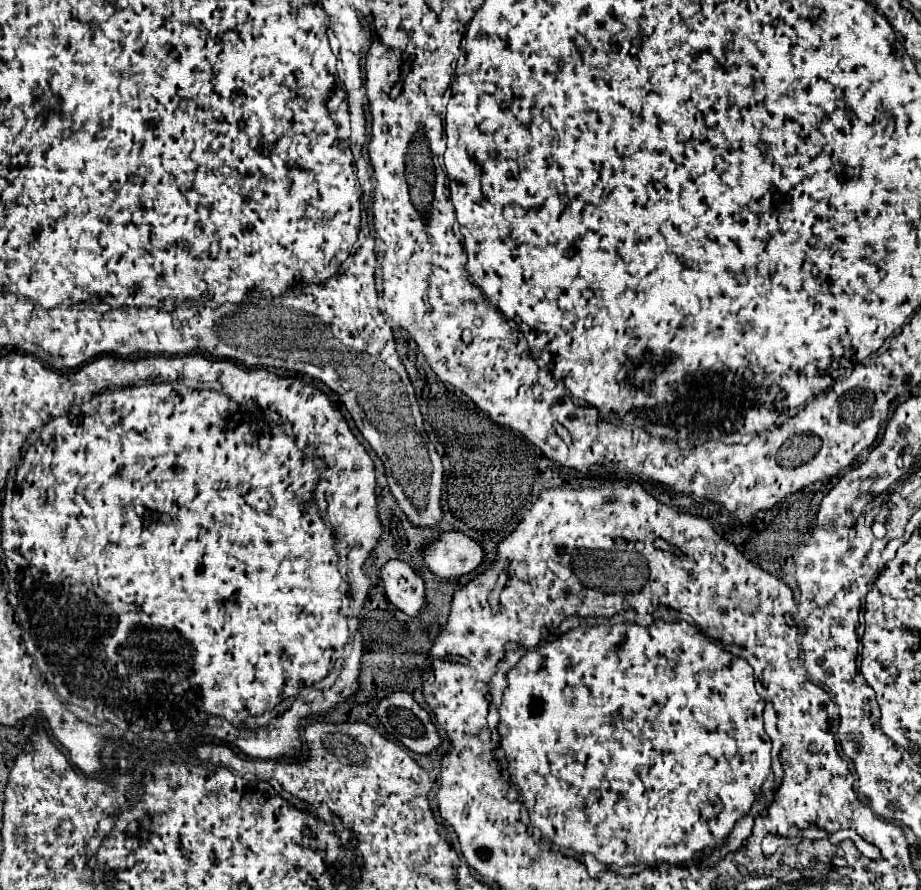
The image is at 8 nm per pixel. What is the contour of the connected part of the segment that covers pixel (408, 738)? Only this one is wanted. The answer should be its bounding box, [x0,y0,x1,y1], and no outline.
[376,692,442,754]

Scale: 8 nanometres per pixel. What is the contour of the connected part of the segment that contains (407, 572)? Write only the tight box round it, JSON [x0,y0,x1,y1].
[382,560,426,618]

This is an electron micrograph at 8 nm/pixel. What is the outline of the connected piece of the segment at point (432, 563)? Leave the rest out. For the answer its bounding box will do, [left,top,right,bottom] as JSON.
[424,532,484,580]

